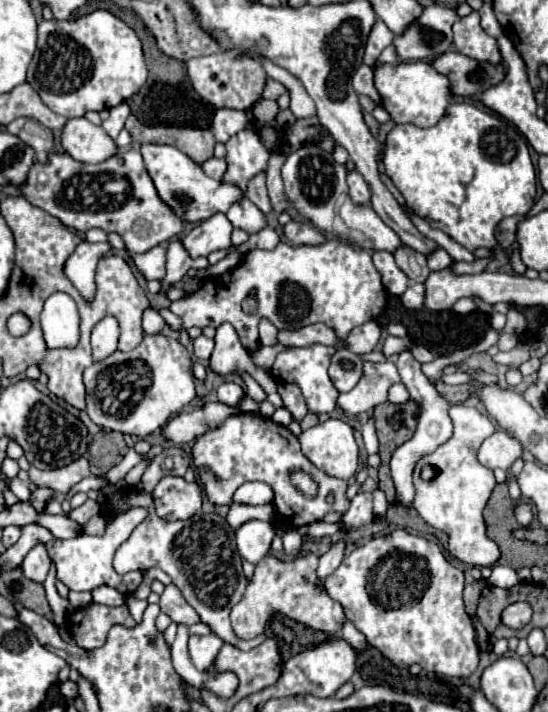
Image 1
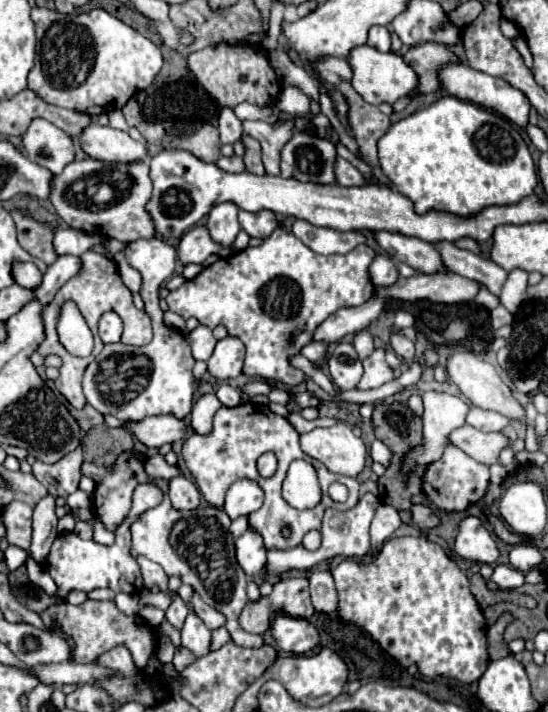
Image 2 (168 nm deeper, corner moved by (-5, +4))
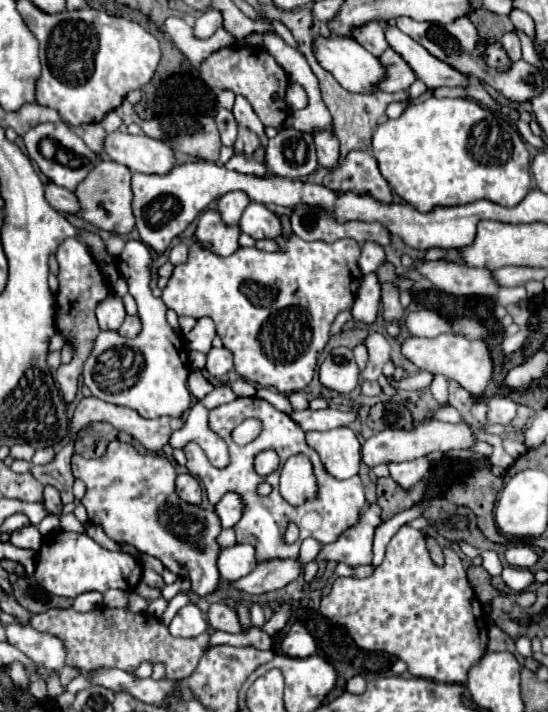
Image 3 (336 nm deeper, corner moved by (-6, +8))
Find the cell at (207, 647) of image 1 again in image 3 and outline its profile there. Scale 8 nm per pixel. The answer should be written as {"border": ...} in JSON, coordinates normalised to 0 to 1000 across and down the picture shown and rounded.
{"border":[[[336,851],[325,857],[325,862],[318,865],[307,885],[314,893],[354,896],[354,893],[380,888],[380,874],[361,851]]]}

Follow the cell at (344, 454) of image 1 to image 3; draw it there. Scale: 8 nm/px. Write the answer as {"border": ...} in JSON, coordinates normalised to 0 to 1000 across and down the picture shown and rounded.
{"border":[[[620,598],[595,607],[558,607],[558,621],[584,638],[591,657],[617,674],[642,671],[657,660],[657,621],[642,601]]]}

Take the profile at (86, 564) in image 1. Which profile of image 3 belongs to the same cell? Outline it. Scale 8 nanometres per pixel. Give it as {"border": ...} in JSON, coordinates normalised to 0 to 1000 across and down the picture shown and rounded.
{"border":[[[106,744],[80,756],[77,770],[69,772],[62,812],[66,817],[73,817],[73,823],[80,823],[88,831],[102,837],[139,840],[142,834],[161,829],[179,831],[193,831],[197,826],[241,829],[252,823],[259,812],[259,795],[237,778],[226,778],[219,772],[193,772],[157,750]]]}

